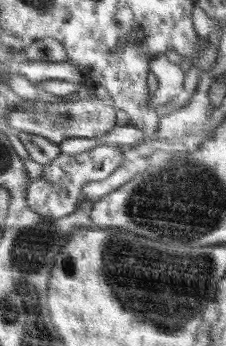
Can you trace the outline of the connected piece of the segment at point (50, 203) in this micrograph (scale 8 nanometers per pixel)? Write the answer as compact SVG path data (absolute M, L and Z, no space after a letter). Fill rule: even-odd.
M99 144L93 149L69 155L61 152L54 161L43 165L41 179L30 182L27 186L28 203L34 212L42 217L60 219L74 213L82 197L80 190L91 182L107 179L115 169L125 161L117 145Z

